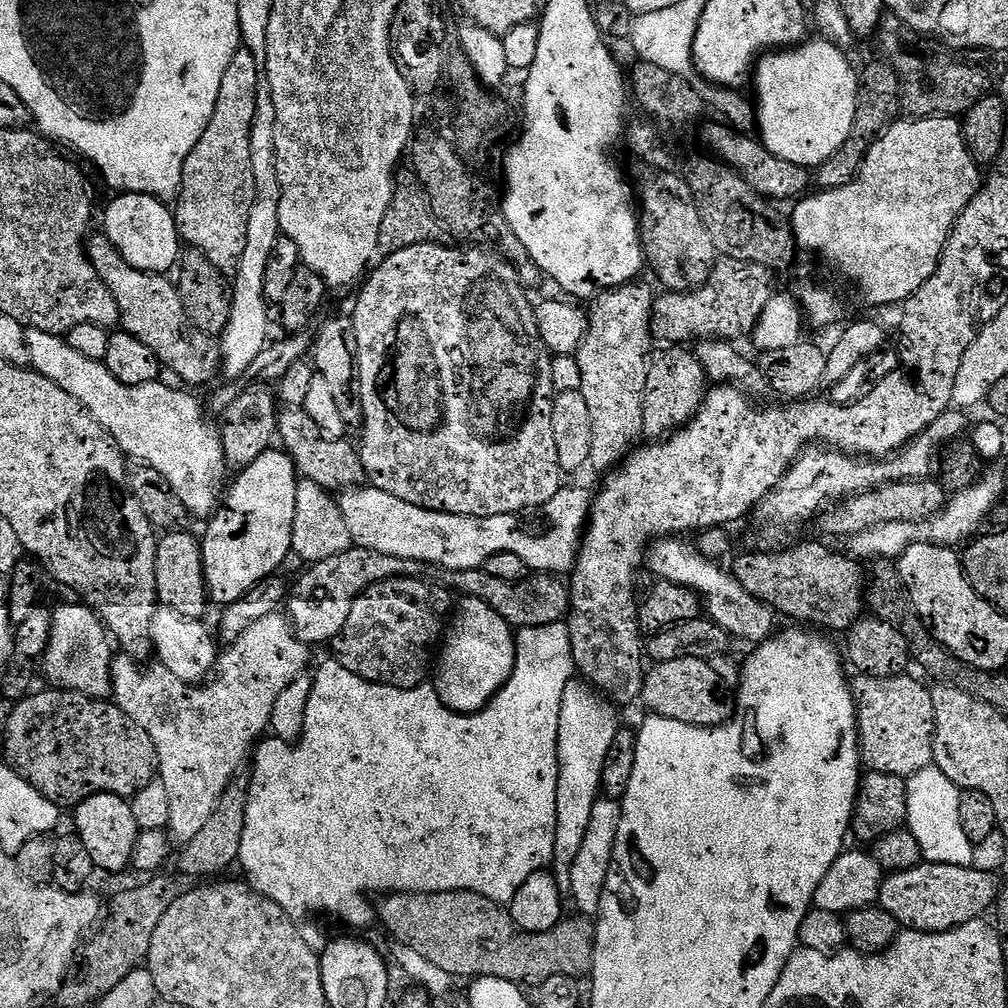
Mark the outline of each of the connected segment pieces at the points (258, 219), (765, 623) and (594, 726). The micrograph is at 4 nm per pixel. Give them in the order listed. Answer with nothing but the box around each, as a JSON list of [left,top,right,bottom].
[[218,86,282,381],[646,538,773,642],[550,678,620,896]]

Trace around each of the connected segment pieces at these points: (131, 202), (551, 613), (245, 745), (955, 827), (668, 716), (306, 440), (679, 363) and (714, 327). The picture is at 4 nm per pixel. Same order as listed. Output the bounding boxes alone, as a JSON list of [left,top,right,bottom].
[[103,192,182,274],[446,570,570,630],[111,611,309,842],[906,766,974,867],[639,660,730,728],[278,408,365,494],[642,350,706,442],[651,259,774,346]]

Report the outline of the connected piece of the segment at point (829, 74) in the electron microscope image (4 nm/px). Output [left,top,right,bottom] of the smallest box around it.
[754,38,858,170]

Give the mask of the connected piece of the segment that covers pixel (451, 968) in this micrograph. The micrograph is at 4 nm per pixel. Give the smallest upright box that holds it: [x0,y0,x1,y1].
[380,892,596,990]

